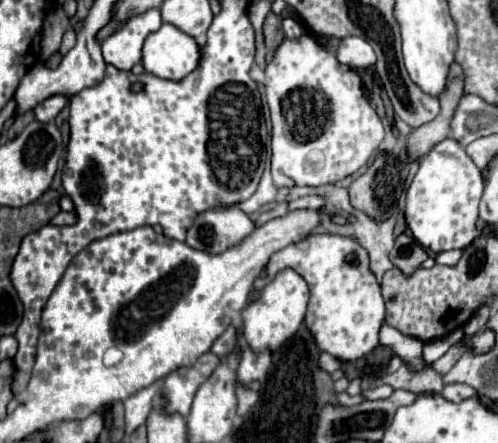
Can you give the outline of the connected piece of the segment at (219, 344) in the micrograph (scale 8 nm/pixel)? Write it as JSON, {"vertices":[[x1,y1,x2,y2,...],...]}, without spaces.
{"vertices":[[229,327,213,345,211,345,211,351,217,355,217,357,225,357,227,353,231,353,235,349,235,343,237,343,237,331,235,327]]}

